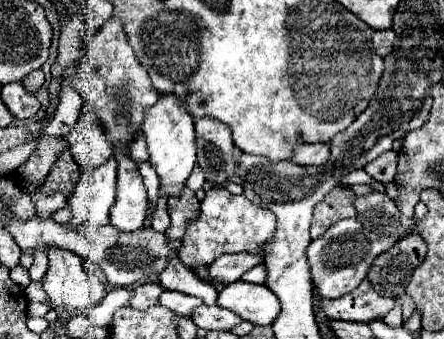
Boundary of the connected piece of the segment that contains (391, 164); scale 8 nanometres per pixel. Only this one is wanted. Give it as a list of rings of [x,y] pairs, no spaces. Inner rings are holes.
[[[389,150],[385,152],[383,156],[379,156],[377,160],[373,160],[371,164],[365,166],[365,172],[379,180],[379,182],[391,182],[395,172],[397,172],[397,152],[395,150]]]

